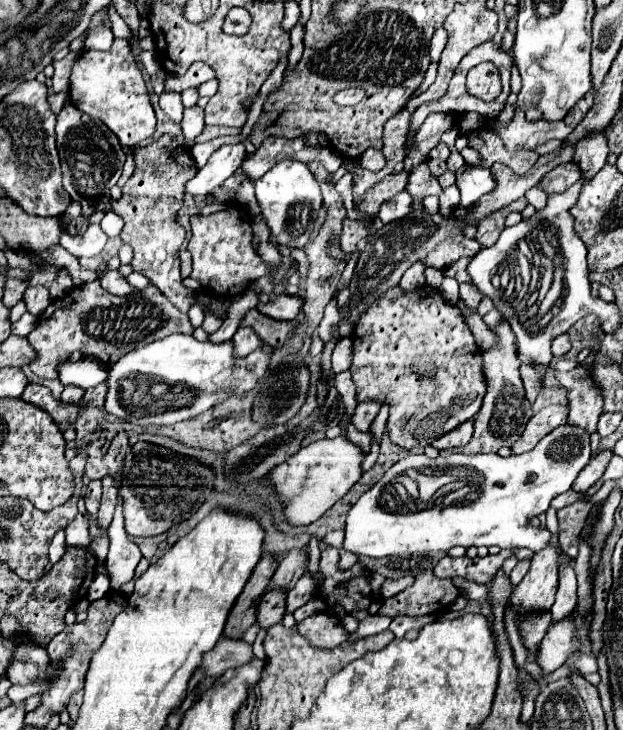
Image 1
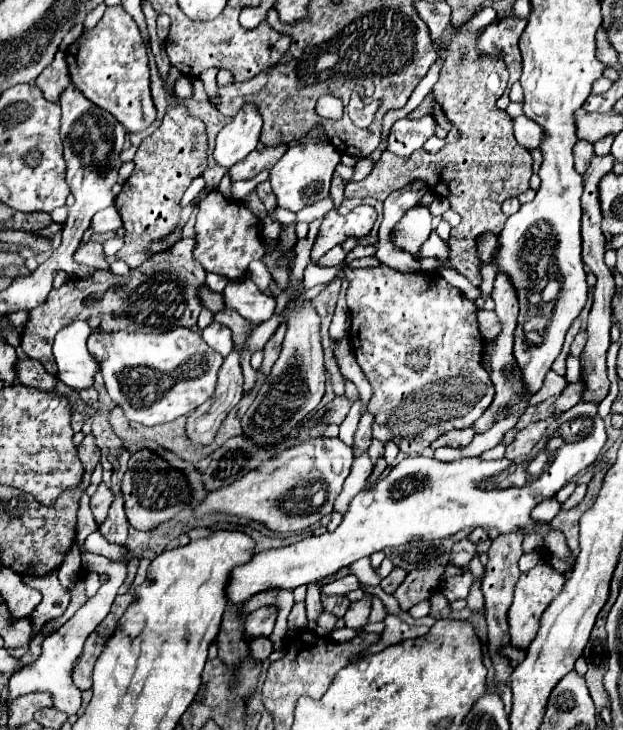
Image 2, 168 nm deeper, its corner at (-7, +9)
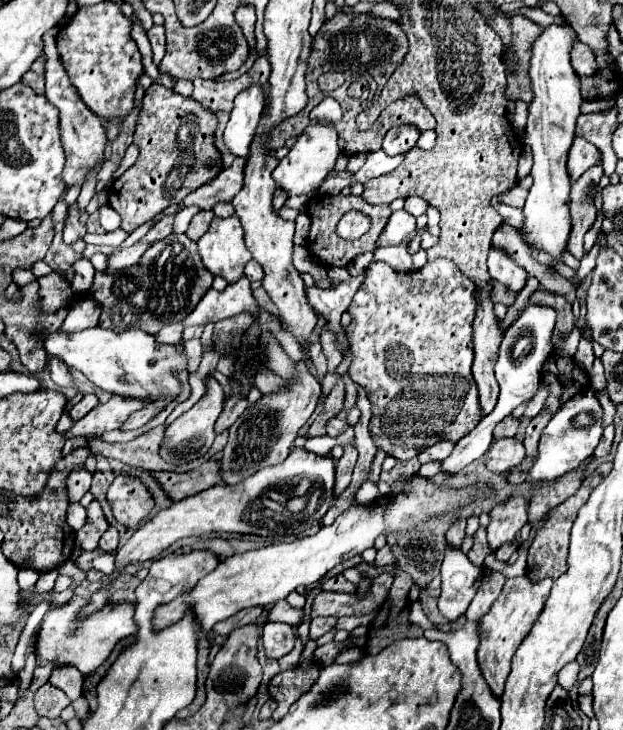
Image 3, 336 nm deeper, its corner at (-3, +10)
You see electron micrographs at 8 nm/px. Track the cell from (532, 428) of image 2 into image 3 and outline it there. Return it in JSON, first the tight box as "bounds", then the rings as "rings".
{"bounds":[486,436,526,474],"rings":[[[514,436],[514,438],[500,438],[496,442],[492,442],[488,458],[486,458],[486,466],[488,470],[502,474],[508,468],[518,466],[526,456],[526,448],[524,444]]]}

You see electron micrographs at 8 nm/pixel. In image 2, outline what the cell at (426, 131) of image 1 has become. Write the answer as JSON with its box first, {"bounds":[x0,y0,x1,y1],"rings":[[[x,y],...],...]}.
{"bounds":[388,115,436,157],"rings":[[[430,115],[420,119],[398,119],[388,137],[388,151],[400,157],[410,157],[434,135],[434,129],[436,123]]]}

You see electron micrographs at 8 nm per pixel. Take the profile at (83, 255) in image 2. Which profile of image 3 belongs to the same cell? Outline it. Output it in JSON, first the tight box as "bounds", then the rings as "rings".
{"bounds":[64,204,86,246],"rings":[[[72,204],[68,208],[68,220],[66,220],[66,226],[64,226],[64,242],[68,246],[72,246],[76,240],[82,240],[84,234],[86,234],[86,228],[84,224],[80,224],[78,220],[78,204]]]}

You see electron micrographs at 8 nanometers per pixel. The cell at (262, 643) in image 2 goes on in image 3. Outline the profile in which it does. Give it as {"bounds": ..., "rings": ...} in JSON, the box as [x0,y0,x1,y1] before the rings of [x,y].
{"bounds":[262,622,294,658],"rings":[[[266,622],[262,642],[264,642],[264,650],[268,658],[280,658],[288,654],[294,646],[292,628],[282,622]]]}

